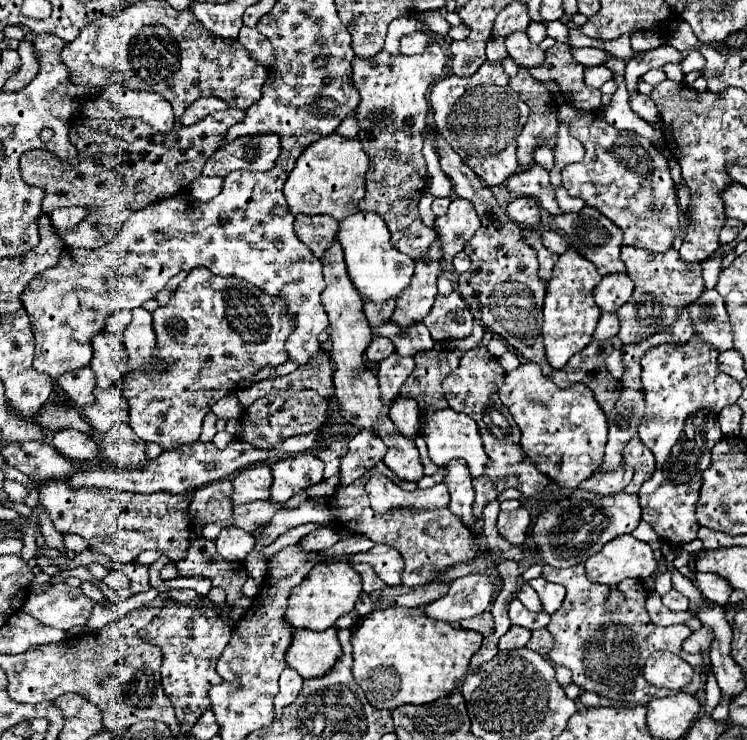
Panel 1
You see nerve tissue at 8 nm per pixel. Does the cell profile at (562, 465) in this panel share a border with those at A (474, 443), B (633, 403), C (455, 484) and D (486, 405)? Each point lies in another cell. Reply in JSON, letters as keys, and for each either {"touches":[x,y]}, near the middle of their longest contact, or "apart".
{"A":"apart","B":{"touches":[607,440]},"C":"apart","D":{"touches":[520,431]}}

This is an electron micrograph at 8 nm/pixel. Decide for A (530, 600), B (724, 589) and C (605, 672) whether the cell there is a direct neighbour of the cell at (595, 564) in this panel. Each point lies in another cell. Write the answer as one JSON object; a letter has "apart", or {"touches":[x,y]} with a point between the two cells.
{"A":"apart","B":"apart","C":{"touches":[593,581]}}

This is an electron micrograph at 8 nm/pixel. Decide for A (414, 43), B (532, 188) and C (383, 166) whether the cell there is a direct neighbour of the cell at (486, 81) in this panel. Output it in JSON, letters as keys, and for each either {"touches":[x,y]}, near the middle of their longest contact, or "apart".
{"A":"apart","B":{"touches":[511,175]},"C":{"touches":[428,92]}}

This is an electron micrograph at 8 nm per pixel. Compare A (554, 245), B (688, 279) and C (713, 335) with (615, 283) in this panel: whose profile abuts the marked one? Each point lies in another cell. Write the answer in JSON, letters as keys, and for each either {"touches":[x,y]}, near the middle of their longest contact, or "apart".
{"A":"apart","B":{"touches":[631,293]},"C":"apart"}

